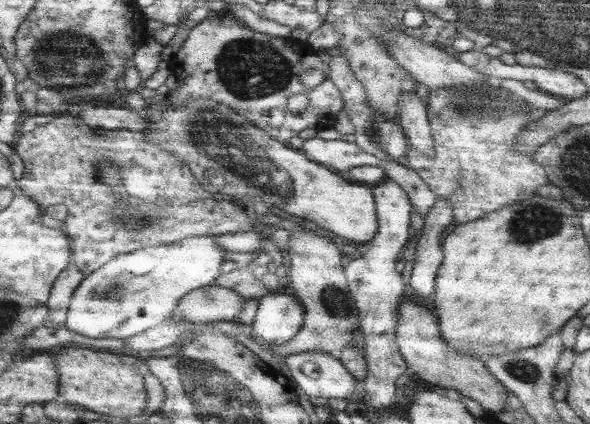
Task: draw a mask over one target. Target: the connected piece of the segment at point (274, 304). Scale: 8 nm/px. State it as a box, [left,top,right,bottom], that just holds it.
[252,292,306,345]

